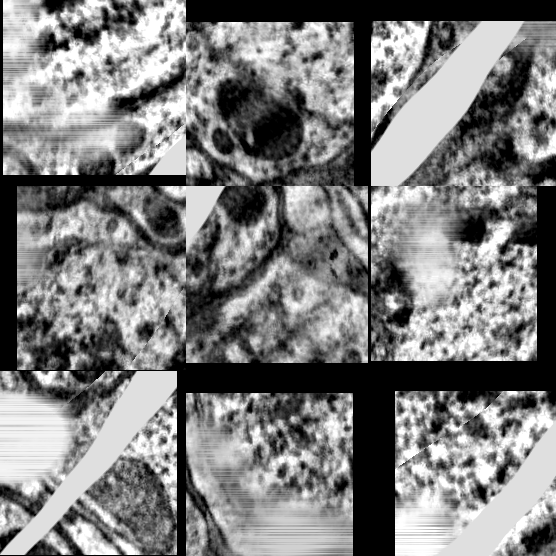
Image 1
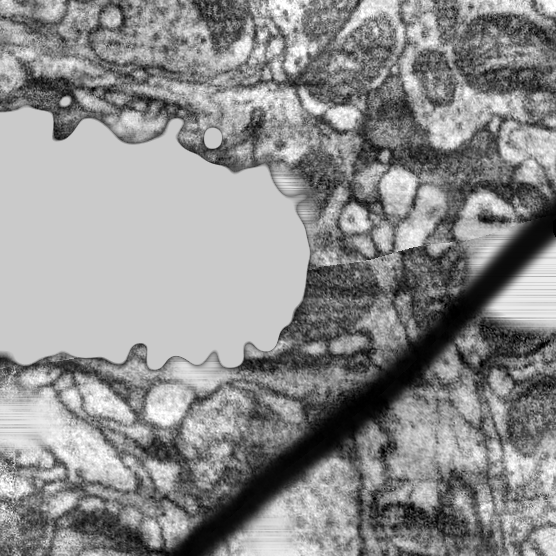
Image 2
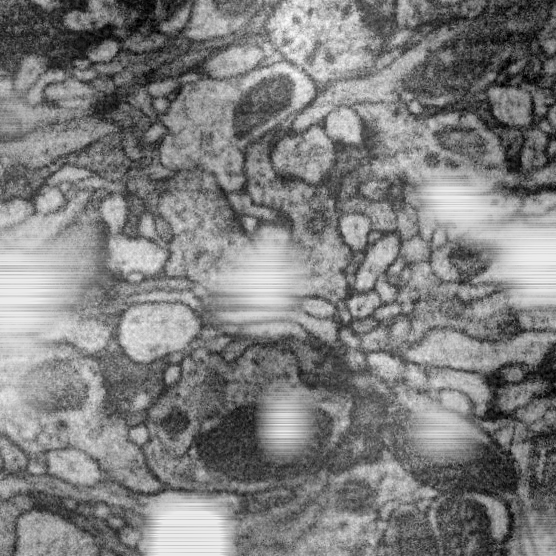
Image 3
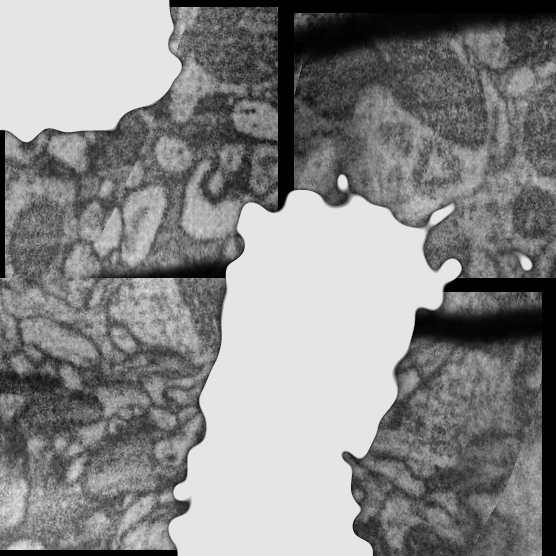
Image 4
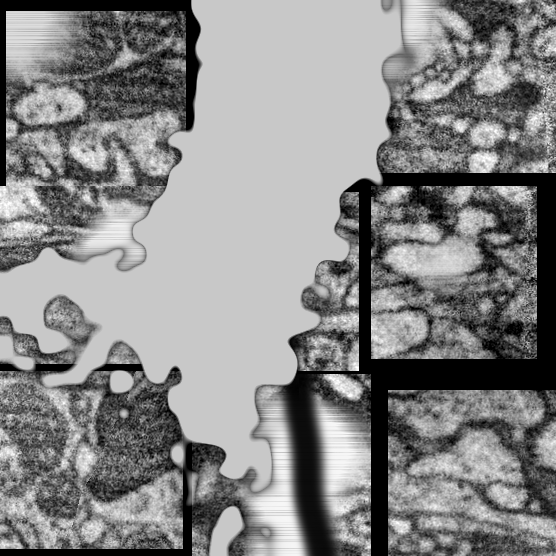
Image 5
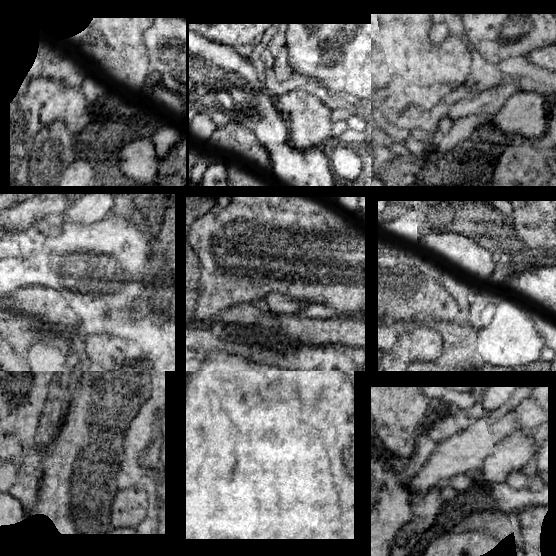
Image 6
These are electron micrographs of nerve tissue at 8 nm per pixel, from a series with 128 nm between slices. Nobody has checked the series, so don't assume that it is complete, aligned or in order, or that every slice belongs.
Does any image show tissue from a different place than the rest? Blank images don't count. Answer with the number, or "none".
1

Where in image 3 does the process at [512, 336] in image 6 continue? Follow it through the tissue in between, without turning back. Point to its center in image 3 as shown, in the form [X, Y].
[145, 332]

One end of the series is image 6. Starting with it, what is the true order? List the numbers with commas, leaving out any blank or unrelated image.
6, 2, 4, 5, 3

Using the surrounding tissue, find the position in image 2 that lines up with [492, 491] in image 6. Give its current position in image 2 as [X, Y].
[91, 516]

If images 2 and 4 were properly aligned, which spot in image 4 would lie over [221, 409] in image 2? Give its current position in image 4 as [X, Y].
[437, 390]

